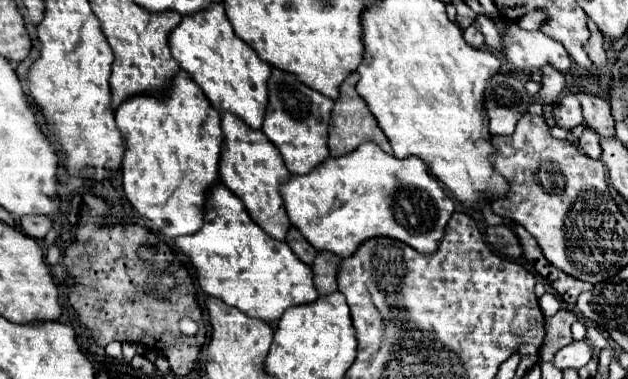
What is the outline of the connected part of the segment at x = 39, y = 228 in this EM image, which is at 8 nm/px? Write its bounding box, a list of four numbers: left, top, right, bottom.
[21,216,51,240]

